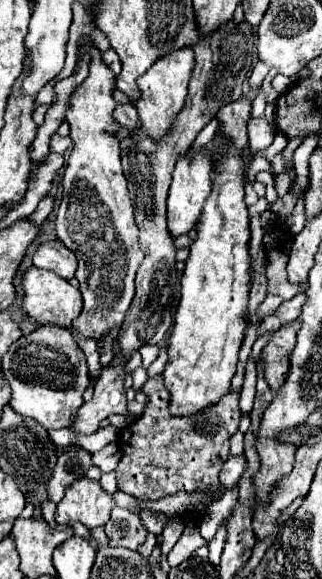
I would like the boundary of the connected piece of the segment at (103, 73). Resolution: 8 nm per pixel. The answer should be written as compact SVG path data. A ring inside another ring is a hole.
M88 44L78 52L78 56L84 54L90 56L88 76L80 86L76 86L76 92L72 92L66 112L74 148L62 178L64 192L56 216L56 234L60 242L78 258L76 278L80 282L84 306L80 316L72 322L74 336L80 340L96 340L108 328L122 324L134 298L134 276L144 260L144 252L138 244L134 208L128 196L126 178L122 174L120 140L104 132L104 128L114 122L114 74L102 62L102 52L98 52L94 44Z

